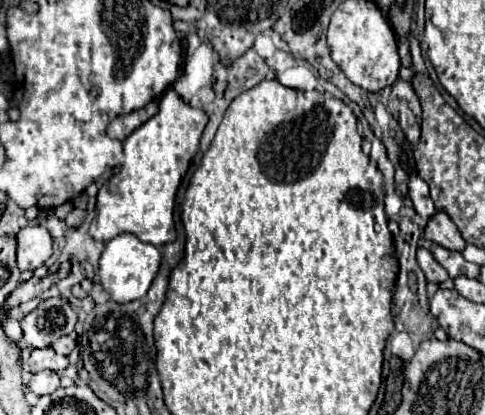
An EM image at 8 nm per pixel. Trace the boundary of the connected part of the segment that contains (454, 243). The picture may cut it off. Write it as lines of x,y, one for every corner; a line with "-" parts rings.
437,213
429,219
427,227
425,227
425,239
451,249
451,251
463,251
465,249
465,241
457,229
457,225
445,215
445,213

